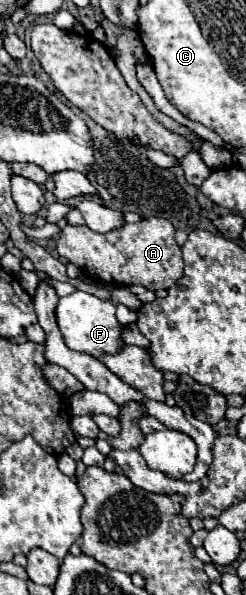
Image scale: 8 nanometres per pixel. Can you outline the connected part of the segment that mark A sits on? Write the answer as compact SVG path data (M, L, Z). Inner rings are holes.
M162 217L142 219L136 225L124 223L120 229L114 229L112 233L106 235L94 233L86 225L82 227L66 225L60 231L56 249L60 257L76 265L82 271L82 275L88 277L92 283L112 287L142 285L150 291L170 289L182 277L184 267L180 247L174 241L174 227L168 219Z

